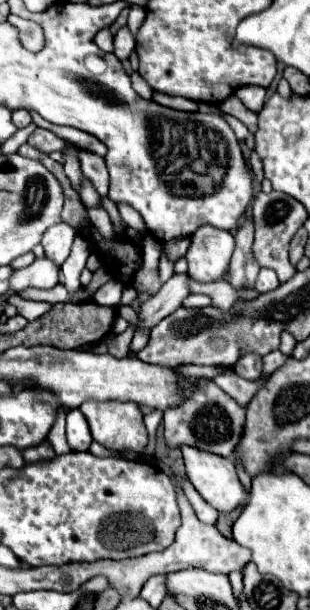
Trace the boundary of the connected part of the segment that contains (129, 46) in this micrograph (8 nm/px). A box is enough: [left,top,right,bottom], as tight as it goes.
[114,27,136,61]

